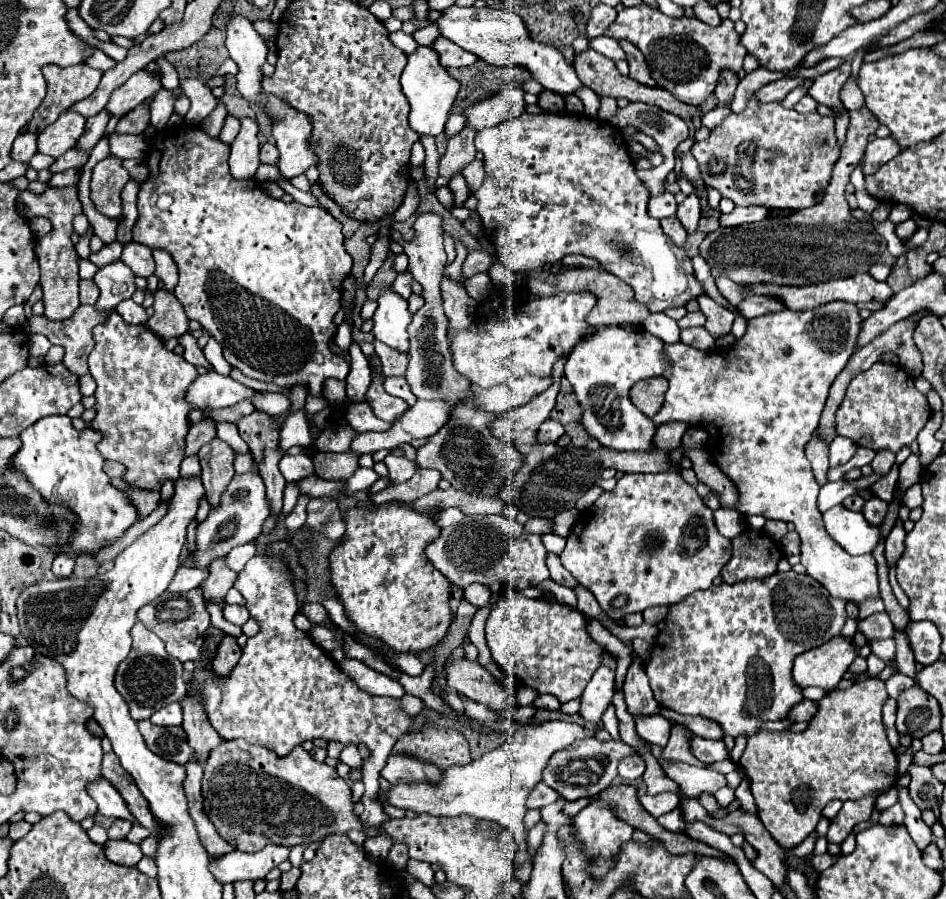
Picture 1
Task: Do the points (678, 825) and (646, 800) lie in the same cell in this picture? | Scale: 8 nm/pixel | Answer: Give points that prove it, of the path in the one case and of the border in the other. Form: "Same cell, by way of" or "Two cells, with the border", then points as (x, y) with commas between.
Two cells, with the border (657, 818), (659, 818), (661, 815), (664, 815), (665, 813), (669, 813), (669, 811), (672, 811), (673, 809), (676, 809), (677, 806), (680, 804)

